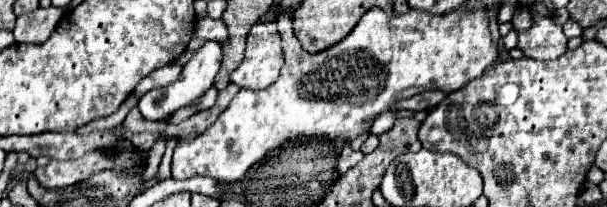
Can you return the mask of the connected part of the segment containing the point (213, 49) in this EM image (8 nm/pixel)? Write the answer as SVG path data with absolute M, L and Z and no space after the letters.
M208 39L200 49L194 51L192 59L184 65L184 71L182 71L182 75L180 75L178 81L174 81L174 83L168 85L168 87L152 89L152 91L148 91L148 93L140 99L138 109L140 109L142 117L144 117L144 119L152 119L152 121L162 121L162 119L166 119L170 113L174 113L176 109L194 103L200 95L204 95L204 93L212 87L214 77L216 77L216 73L218 73L218 69L220 69L220 63L222 63L222 45L220 45L218 41Z

